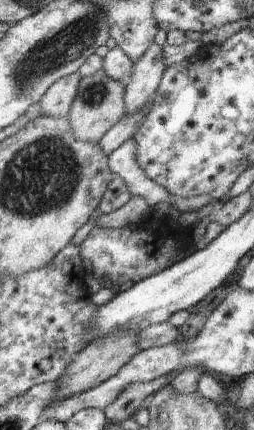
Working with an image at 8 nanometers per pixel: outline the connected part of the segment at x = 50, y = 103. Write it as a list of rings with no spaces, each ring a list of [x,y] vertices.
[[[76,72],[54,82],[38,102],[41,114],[54,118],[68,117],[81,78],[81,74]]]

